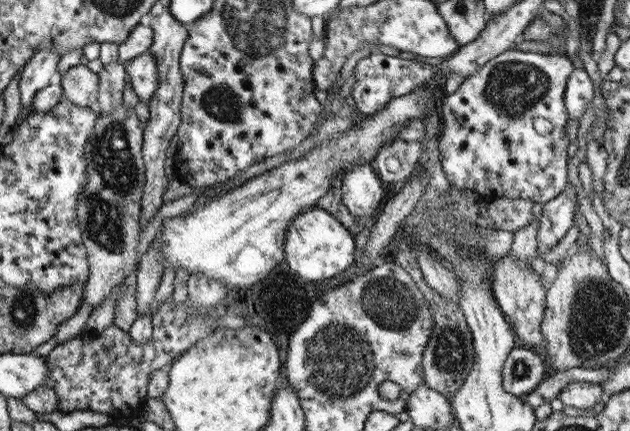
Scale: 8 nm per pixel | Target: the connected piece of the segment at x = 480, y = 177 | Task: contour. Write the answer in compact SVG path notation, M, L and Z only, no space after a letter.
M514 49L505 50L502 54L489 59L479 71L475 71L471 77L467 77L453 91L451 95L442 94L438 104L441 122L441 135L439 135L439 163L444 176L453 187L453 189L467 189L475 191L485 204L489 204L497 199L531 199L533 203L545 204L550 199L557 197L558 193L564 190L567 183L567 146L569 141L565 135L567 111L563 102L563 93L565 93L566 82L569 75L573 72L572 63L563 55L542 54L529 51L519 51Z

